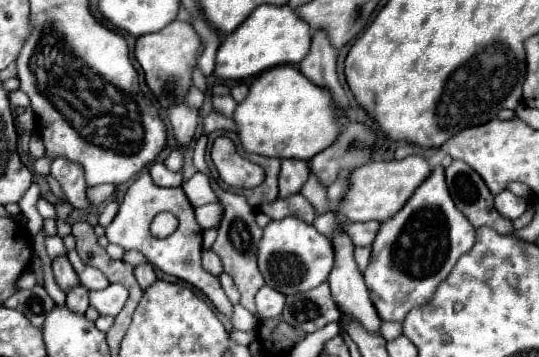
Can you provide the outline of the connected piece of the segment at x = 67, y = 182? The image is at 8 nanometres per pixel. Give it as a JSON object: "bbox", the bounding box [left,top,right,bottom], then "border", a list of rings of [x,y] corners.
{"bbox":[51,158,91,210],"border":[[[55,158],[51,164],[51,176],[61,184],[73,208],[91,210],[91,200],[87,198],[87,182],[83,178],[83,166],[77,166],[77,162],[71,162],[69,158]]]}

